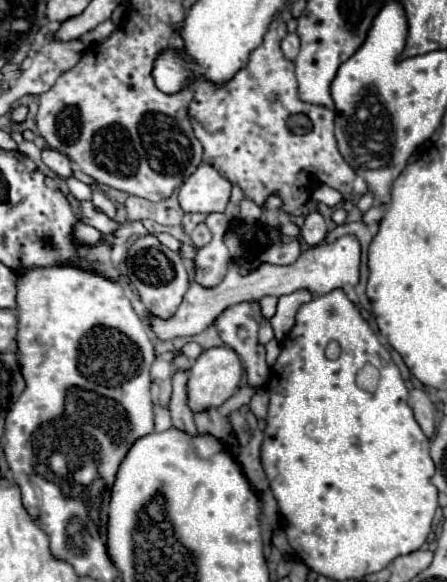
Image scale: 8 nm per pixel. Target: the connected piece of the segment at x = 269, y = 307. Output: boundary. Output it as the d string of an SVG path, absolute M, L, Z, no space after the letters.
M265 296L259 300L259 306L261 306L261 314L265 320L271 320L275 316L275 310L277 310L277 296Z

